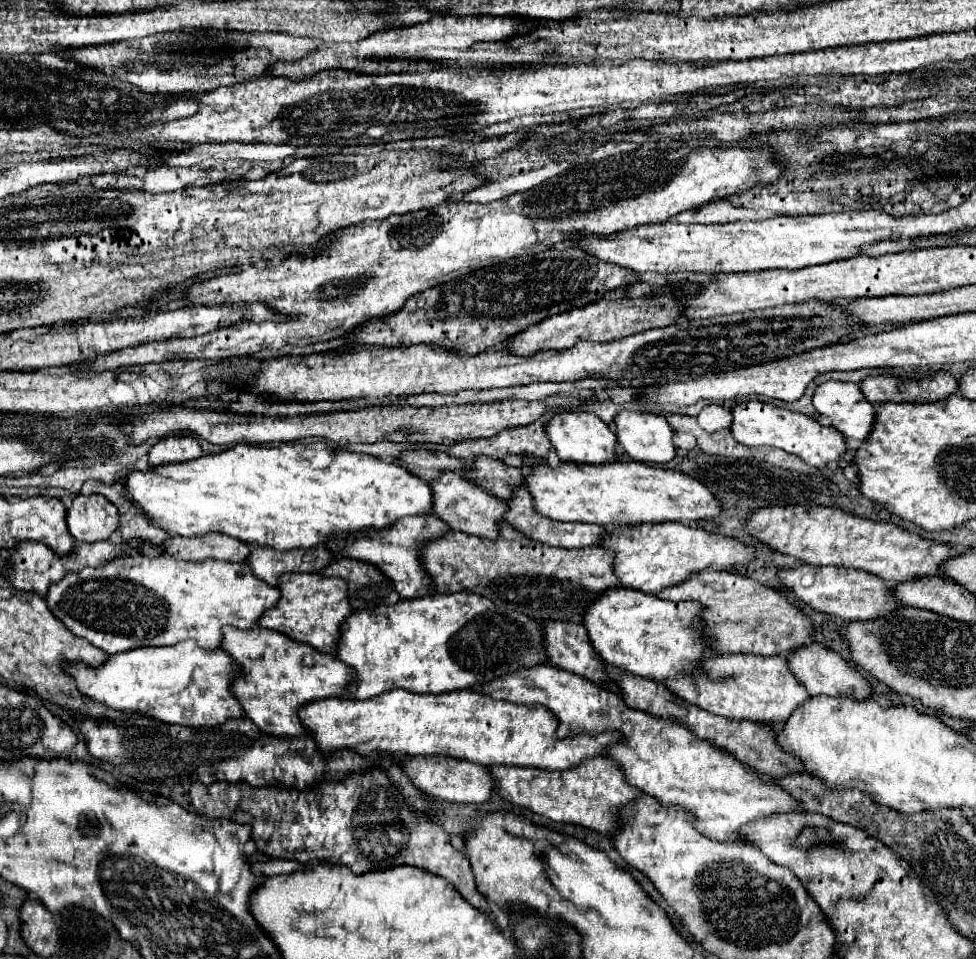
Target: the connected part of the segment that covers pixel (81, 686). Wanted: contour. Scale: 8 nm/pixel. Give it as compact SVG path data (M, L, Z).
M181 641L171 647L139 647L121 655L109 655L97 667L81 661L63 663L63 671L75 679L77 689L85 697L115 711L143 713L165 723L189 727L215 727L243 715L229 689L235 669L235 661L225 651L205 651L195 641Z

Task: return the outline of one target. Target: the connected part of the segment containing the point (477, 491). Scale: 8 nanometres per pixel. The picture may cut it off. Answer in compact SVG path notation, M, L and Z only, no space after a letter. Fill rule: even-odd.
M443 471L429 485L433 491L433 515L437 515L441 521L445 521L449 525L449 529L463 531L463 533L469 533L475 537L497 539L497 535L499 535L497 523L503 521L503 515L507 511L505 501L489 495L487 491L465 481L461 475L453 473L453 471Z

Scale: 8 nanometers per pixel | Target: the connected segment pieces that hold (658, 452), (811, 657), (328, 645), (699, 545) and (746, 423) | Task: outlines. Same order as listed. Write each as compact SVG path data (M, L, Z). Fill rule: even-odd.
M619 411L613 419L623 451L641 463L667 463L675 457L673 429L663 415Z
M809 643L805 647L797 647L797 651L791 651L787 657L789 669L793 671L793 675L797 677L797 681L809 691L809 695L847 695L847 697L855 697L855 699L867 699L873 695L871 685L865 681L865 677L851 669L847 665L845 659L841 659L839 653L819 645L819 643Z
M285 573L277 589L281 593L277 605L261 615L259 625L289 635L293 641L309 643L321 653L333 653L339 639L339 625L351 615L347 583L337 577L321 577L319 573Z
M661 523L661 525L609 525L605 527L609 535L601 539L601 547L615 551L615 575L623 587L657 593L669 585L685 581L689 575L703 569L731 571L735 565L745 565L755 557L753 547L745 547L737 539L727 539L721 535L707 533L701 527L689 527L681 523Z
M757 399L743 401L731 407L731 435L747 447L777 447L787 453L797 455L805 463L813 467L821 467L829 461L837 461L845 453L845 439L835 427L823 427L813 417L803 413L795 413L783 407L773 407L771 403L763 403Z

